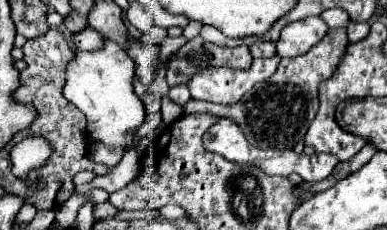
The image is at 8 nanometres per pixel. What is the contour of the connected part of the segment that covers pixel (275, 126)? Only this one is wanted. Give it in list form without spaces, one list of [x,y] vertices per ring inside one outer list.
[[[330,29],[328,35],[318,45],[314,45],[308,53],[294,59],[282,59],[276,73],[268,81],[256,83],[256,87],[252,87],[252,91],[248,91],[248,95],[240,99],[240,103],[234,103],[232,107],[224,107],[218,103],[190,99],[182,107],[184,115],[198,111],[198,113],[212,113],[218,117],[236,119],[248,143],[252,143],[254,147],[292,149],[298,141],[304,139],[318,111],[318,85],[324,79],[332,77],[332,71],[336,71],[336,67],[340,65],[346,47],[348,47],[346,29]]]

